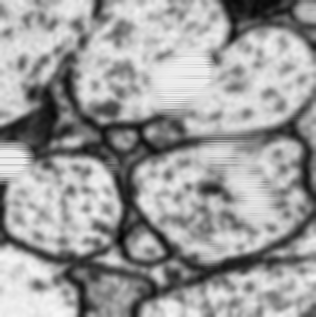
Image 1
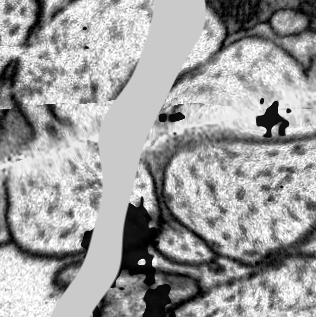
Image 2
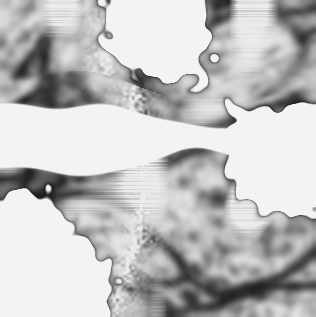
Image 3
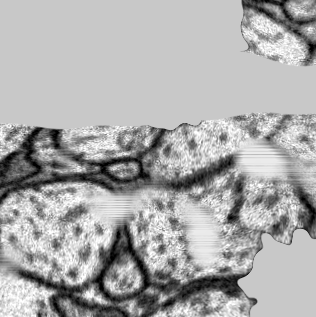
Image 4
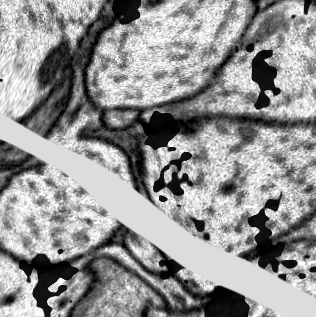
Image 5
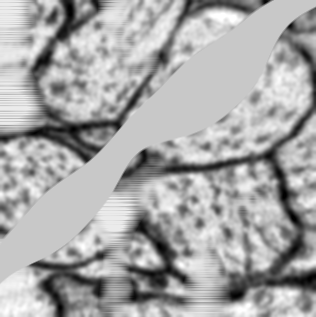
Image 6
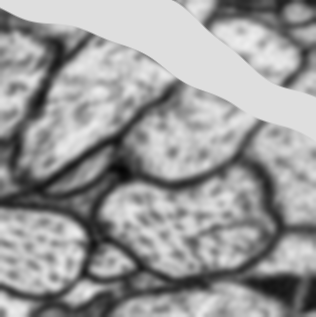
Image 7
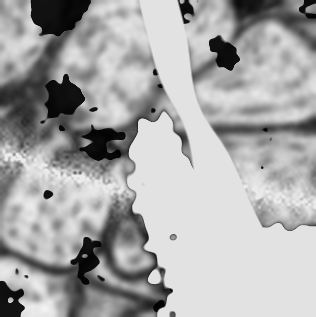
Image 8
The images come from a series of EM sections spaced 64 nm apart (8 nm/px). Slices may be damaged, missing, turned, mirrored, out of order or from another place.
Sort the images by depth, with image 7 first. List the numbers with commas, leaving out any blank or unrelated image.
7, 6, 2, 4, 3, 1, 8, 5

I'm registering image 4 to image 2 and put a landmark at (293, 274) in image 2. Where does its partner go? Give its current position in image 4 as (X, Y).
(230, 299)

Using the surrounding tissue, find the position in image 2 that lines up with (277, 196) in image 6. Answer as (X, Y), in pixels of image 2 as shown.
(314, 174)

